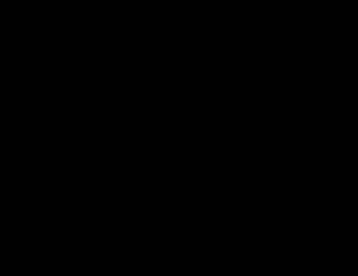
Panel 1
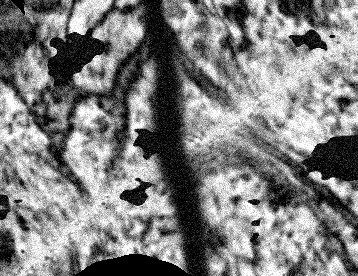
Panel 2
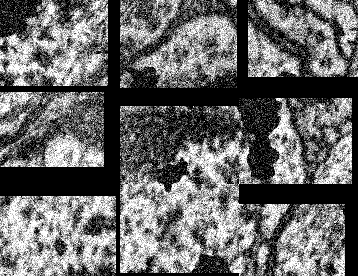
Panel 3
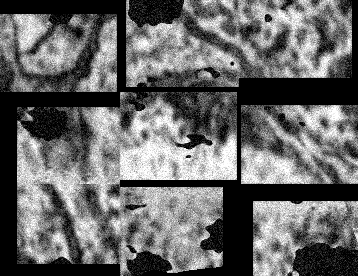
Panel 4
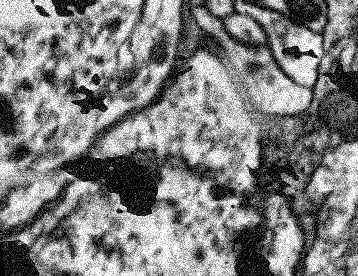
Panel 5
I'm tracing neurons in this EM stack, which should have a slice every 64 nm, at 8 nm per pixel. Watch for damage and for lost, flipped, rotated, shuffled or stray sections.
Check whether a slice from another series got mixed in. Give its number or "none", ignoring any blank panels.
none

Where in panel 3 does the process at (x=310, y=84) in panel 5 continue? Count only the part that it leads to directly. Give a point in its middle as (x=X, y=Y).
(x=343, y=15)

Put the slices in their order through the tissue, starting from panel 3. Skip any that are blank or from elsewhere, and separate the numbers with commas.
3, 2, 4, 5

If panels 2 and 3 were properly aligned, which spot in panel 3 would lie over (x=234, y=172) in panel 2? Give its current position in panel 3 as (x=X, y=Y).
(x=71, y=136)

